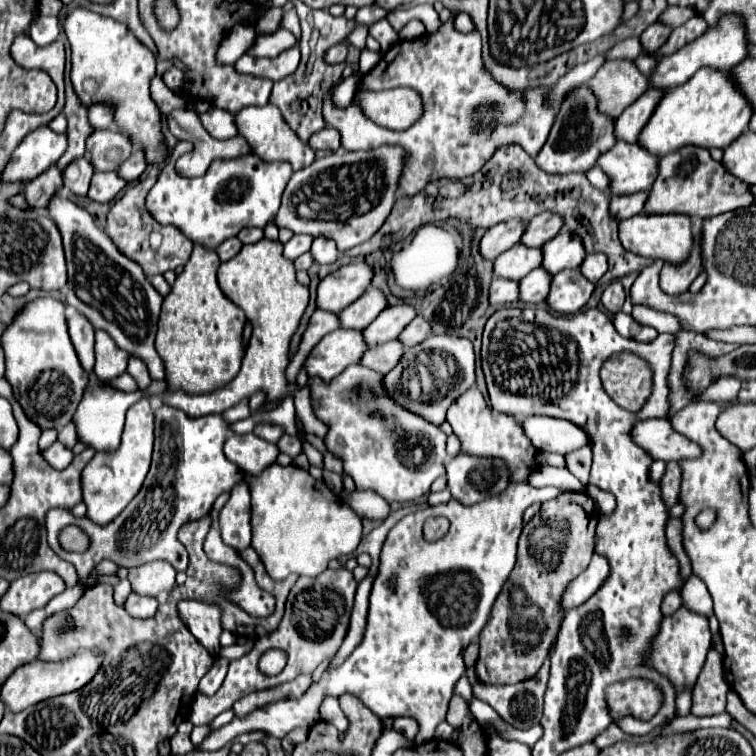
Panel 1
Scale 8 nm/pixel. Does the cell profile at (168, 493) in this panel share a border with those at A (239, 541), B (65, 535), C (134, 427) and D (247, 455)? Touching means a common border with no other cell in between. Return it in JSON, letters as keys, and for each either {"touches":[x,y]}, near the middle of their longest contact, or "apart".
{"A":{"touches":[236,483]},"B":{"touches":[69,550]},"C":{"touches":[142,483]},"D":{"touches":[231,460]}}

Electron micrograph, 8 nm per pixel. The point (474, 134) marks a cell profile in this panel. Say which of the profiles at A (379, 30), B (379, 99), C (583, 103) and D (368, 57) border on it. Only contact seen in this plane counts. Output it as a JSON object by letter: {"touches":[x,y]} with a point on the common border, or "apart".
{"A":{"touches":[390,47]},"B":{"touches":[388,89]},"C":{"touches":[548,133]},"D":{"touches":[374,65]}}

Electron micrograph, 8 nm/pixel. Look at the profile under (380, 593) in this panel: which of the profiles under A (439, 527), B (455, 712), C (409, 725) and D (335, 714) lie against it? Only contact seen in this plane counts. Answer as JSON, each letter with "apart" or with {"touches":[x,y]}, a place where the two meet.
{"A":{"touches":[434,517]},"B":{"touches":[448,707]},"C":{"touches":[412,718]},"D":{"touches":[321,704]}}

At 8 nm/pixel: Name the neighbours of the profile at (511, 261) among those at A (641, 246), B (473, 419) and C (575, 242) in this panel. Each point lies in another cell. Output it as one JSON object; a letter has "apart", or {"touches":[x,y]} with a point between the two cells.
{"A":"apart","B":"apart","C":{"touches":[541,256]}}

